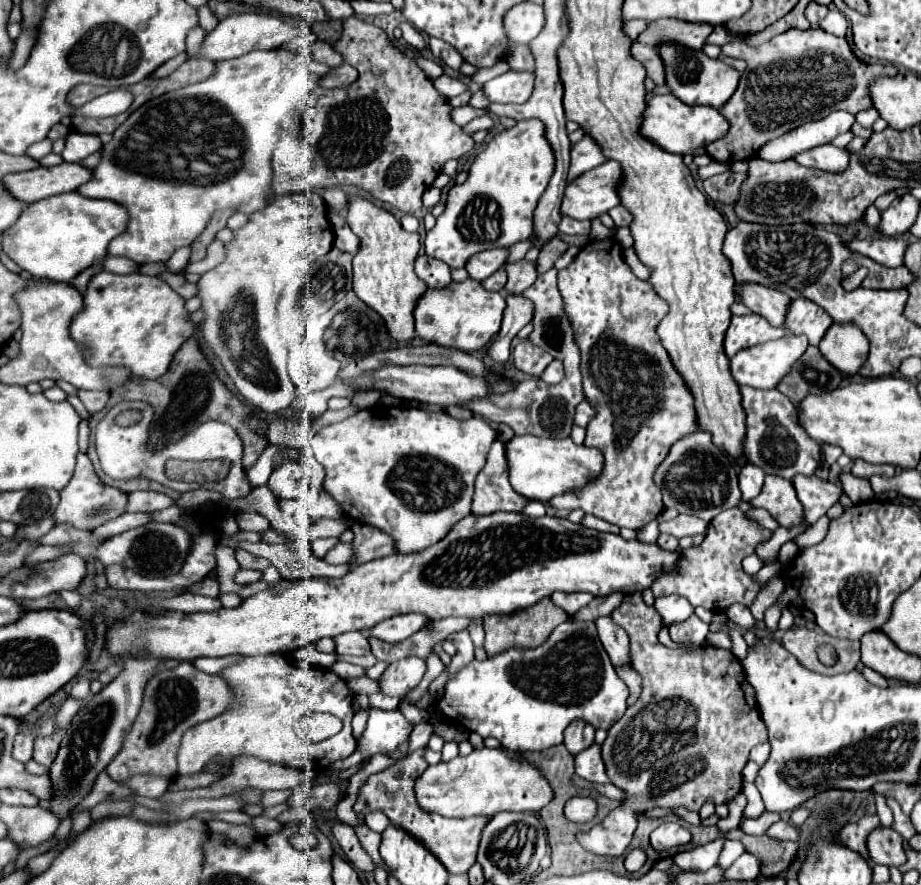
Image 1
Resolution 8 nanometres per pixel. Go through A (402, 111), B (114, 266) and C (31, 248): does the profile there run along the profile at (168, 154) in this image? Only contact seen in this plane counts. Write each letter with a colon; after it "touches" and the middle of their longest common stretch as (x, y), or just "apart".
A: touches (306, 110)
B: touches (125, 257)
C: touches (114, 202)

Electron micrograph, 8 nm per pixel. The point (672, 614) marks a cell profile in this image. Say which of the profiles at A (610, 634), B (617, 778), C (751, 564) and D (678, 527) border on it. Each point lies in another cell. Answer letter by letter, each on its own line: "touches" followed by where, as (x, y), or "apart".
A: apart
B: touches (658, 615)
C: apart
D: apart

